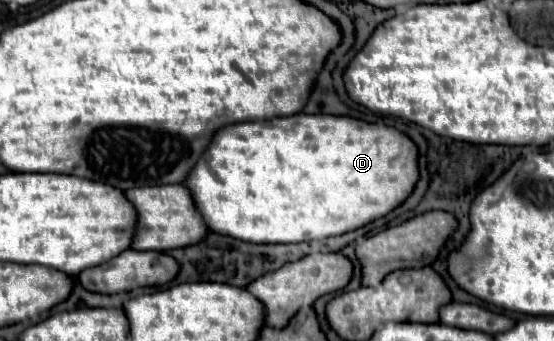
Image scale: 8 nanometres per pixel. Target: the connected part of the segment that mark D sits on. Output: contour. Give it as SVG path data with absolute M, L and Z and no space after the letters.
M297 114L297 116L285 116L285 118L271 118L271 120L259 120L259 122L241 122L221 128L215 134L213 144L207 148L207 154L203 154L203 162L195 168L195 174L191 174L191 182L185 182L187 188L193 194L195 206L199 208L201 216L205 218L207 226L217 234L229 234L233 238L245 240L245 242L257 242L257 244L291 244L291 242L311 242L311 240L323 240L329 236L339 236L357 228L363 228L365 224L387 216L391 210L401 206L413 192L415 184L419 180L419 152L413 140L399 132L393 126L385 124L369 124L351 116L329 116L329 114Z

